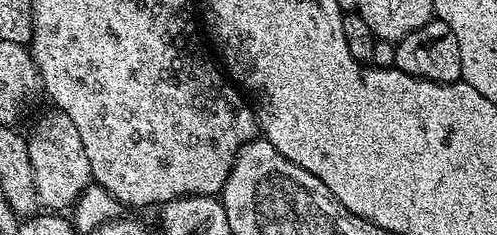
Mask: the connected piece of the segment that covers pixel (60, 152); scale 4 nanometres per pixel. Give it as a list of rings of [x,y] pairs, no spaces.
[[[60,110],[52,111],[39,117],[27,132],[31,170],[35,174],[38,205],[45,210],[69,210],[93,180],[91,162],[87,162],[87,150],[83,150],[83,138],[79,138],[75,122]]]

